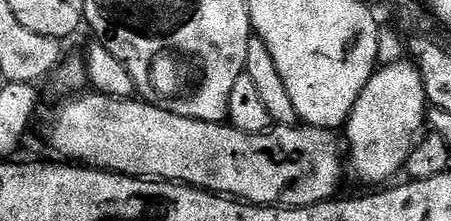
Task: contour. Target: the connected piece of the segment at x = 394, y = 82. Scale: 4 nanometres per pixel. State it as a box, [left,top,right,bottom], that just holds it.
[346,60,429,188]

